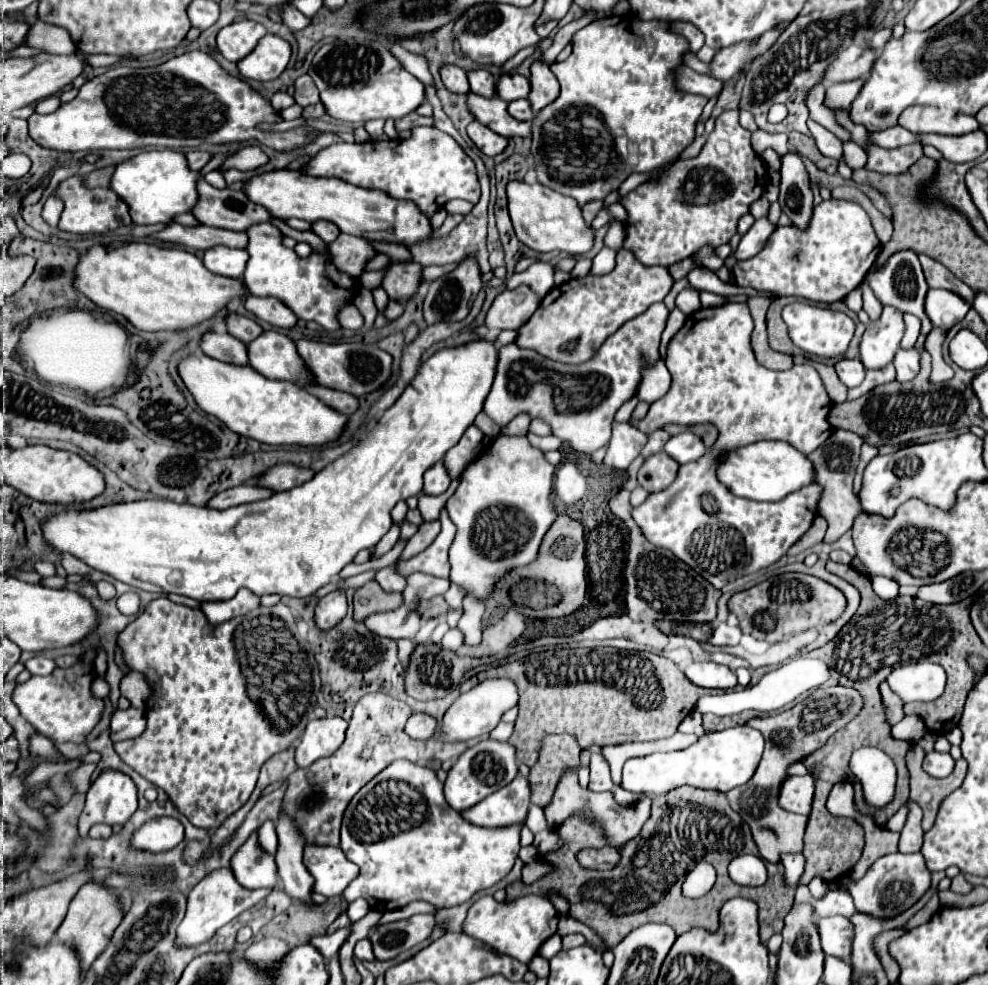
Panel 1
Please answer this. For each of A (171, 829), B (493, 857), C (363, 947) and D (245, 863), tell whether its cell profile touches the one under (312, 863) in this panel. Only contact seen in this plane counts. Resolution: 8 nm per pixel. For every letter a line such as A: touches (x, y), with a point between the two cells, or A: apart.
A: apart
B: touches (352, 862)
C: apart
D: apart

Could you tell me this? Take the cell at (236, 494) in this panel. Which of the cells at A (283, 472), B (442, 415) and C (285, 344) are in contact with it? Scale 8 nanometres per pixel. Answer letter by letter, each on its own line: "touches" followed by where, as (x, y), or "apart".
A: touches (265, 486)
B: touches (240, 504)
C: apart

